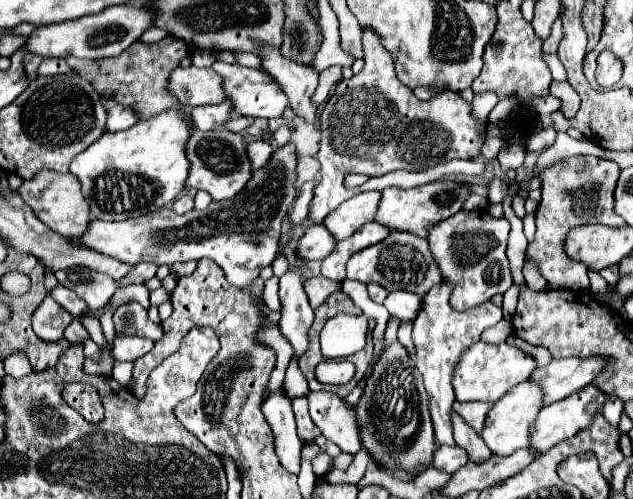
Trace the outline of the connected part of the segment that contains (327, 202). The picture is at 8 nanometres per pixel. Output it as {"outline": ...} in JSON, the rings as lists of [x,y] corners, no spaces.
{"outline":[[[363,27],[365,67],[351,79],[343,79],[321,111],[321,181],[315,187],[315,197],[309,215],[321,223],[329,211],[353,197],[343,187],[347,173],[365,173],[381,177],[389,171],[423,171],[449,159],[475,159],[481,153],[487,131],[481,131],[475,121],[473,107],[459,93],[441,93],[429,101],[421,101],[407,85],[395,77],[393,57],[383,49],[381,39],[371,29]]]}

